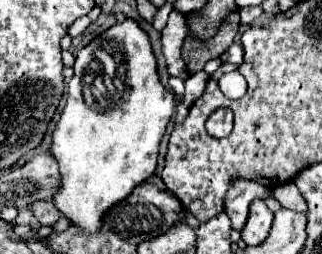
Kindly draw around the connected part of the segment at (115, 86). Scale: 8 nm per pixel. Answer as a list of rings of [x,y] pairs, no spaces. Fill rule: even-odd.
[[[134,19],[116,23],[106,33],[102,33],[100,37],[90,41],[82,51],[78,51],[76,65],[74,65],[74,77],[80,79],[82,89],[70,89],[70,97],[66,101],[60,121],[56,123],[56,129],[52,133],[52,143],[50,143],[50,153],[58,161],[58,171],[60,171],[60,185],[52,199],[54,199],[54,207],[60,211],[60,215],[66,217],[72,225],[76,225],[78,229],[82,229],[86,233],[98,233],[106,211],[112,205],[124,201],[134,191],[134,187],[138,187],[148,177],[152,177],[152,173],[156,169],[160,141],[164,137],[166,125],[172,119],[174,109],[179,102],[160,83],[150,39]]]

